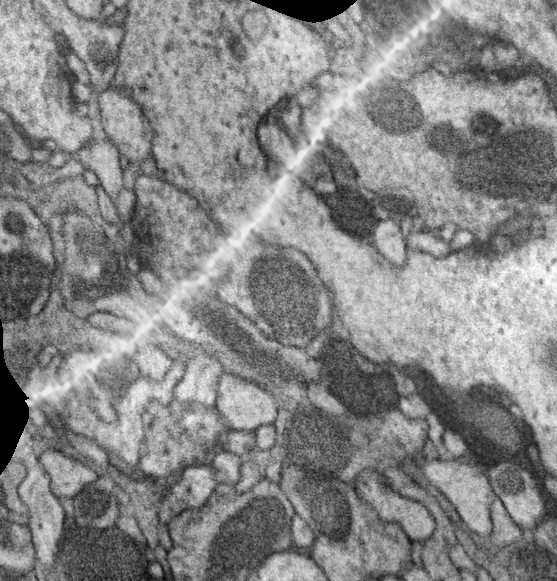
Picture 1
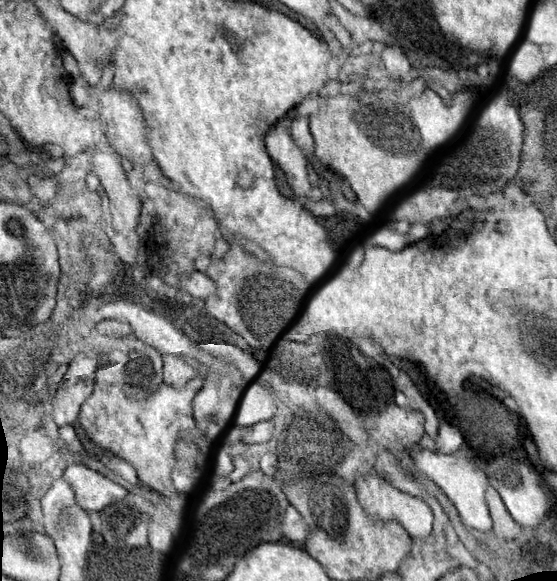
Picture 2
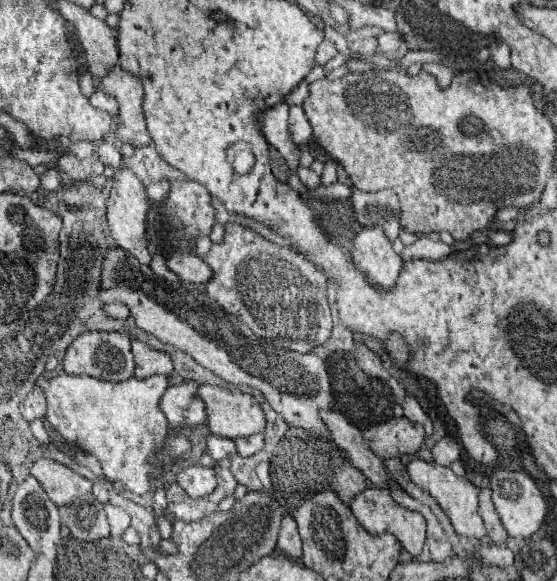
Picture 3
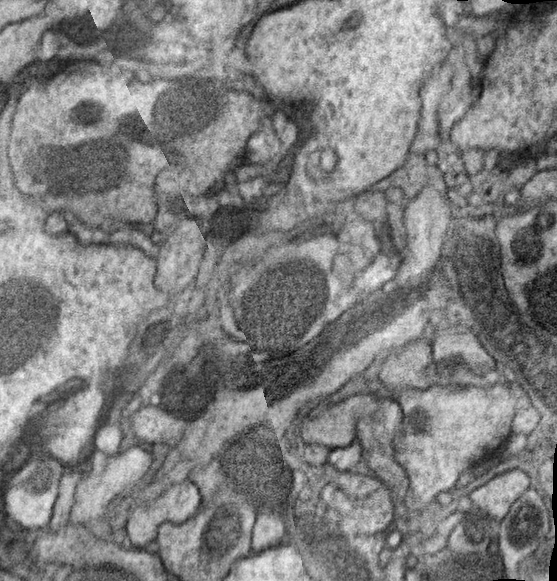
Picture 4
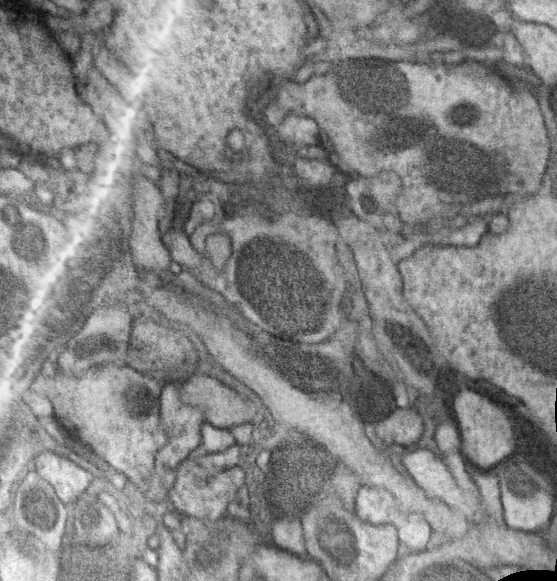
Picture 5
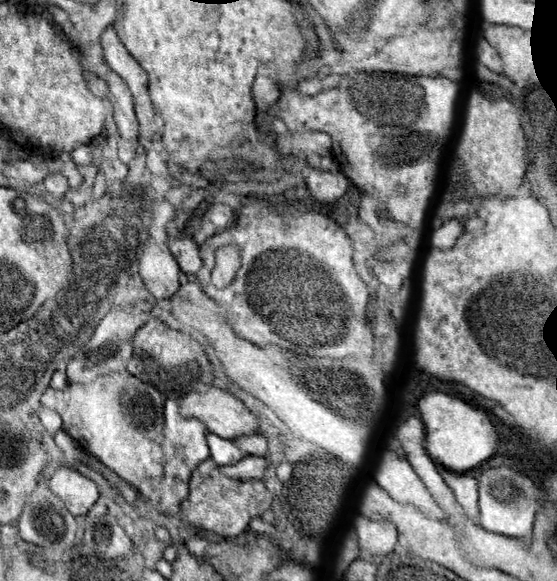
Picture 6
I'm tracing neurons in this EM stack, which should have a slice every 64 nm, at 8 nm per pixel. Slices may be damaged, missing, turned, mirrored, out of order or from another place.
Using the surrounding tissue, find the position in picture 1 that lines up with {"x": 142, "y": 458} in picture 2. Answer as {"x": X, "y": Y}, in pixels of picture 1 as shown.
{"x": 113, "y": 443}

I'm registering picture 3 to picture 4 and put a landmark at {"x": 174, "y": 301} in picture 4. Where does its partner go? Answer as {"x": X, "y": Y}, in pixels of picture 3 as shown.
{"x": 378, "y": 311}

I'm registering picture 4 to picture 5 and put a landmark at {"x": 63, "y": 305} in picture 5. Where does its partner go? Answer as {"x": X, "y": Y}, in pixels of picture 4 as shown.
{"x": 499, "y": 324}

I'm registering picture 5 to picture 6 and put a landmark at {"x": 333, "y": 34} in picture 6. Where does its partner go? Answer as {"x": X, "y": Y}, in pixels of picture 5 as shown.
{"x": 320, "y": 22}

